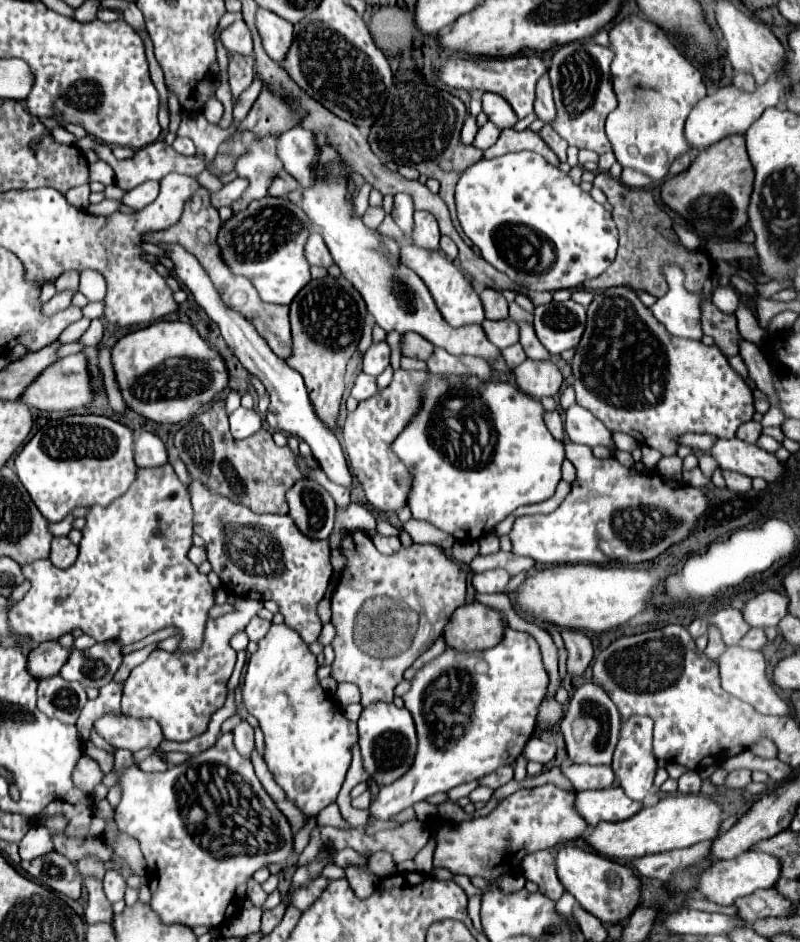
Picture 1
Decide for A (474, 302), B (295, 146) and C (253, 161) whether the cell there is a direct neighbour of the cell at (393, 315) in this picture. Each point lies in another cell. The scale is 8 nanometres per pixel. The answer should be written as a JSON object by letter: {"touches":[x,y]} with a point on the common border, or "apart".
{"A":{"touches":[431,294]},"B":{"touches":[313,162]},"C":"apart"}

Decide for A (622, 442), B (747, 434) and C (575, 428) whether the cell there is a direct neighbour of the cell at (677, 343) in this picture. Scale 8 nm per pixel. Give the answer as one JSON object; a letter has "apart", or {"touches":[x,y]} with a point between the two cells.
{"A":{"touches":[626,434]},"B":{"touches":[741,424]},"C":{"touches":[593,415]}}

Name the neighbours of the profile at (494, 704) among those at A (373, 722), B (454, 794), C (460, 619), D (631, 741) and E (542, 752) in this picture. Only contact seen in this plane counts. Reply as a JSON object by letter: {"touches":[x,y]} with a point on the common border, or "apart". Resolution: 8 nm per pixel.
{"A":{"touches":[416,749]},"B":{"touches":[462,784]},"C":{"touches":[482,649]},"D":"apart","E":{"touches":[524,745]}}

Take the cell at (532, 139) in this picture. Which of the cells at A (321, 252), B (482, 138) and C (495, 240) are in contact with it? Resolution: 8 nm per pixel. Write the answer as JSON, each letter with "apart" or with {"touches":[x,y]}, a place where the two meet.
{"A":"apart","B":{"touches":[494,143]},"C":{"touches":[525,150]}}

